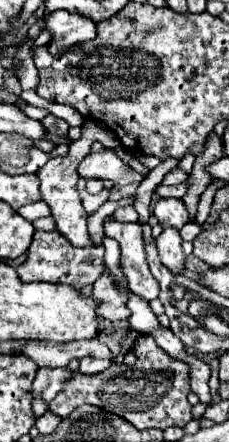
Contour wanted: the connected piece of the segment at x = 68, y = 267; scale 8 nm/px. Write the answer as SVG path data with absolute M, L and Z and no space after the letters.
M36 230L34 240L32 240L32 244L28 248L28 258L24 260L24 264L18 266L18 276L20 276L22 282L70 284L70 286L80 290L86 284L94 284L102 276L102 272L104 272L102 270L102 258L104 258L102 246L76 248L58 230L54 230L54 232Z

